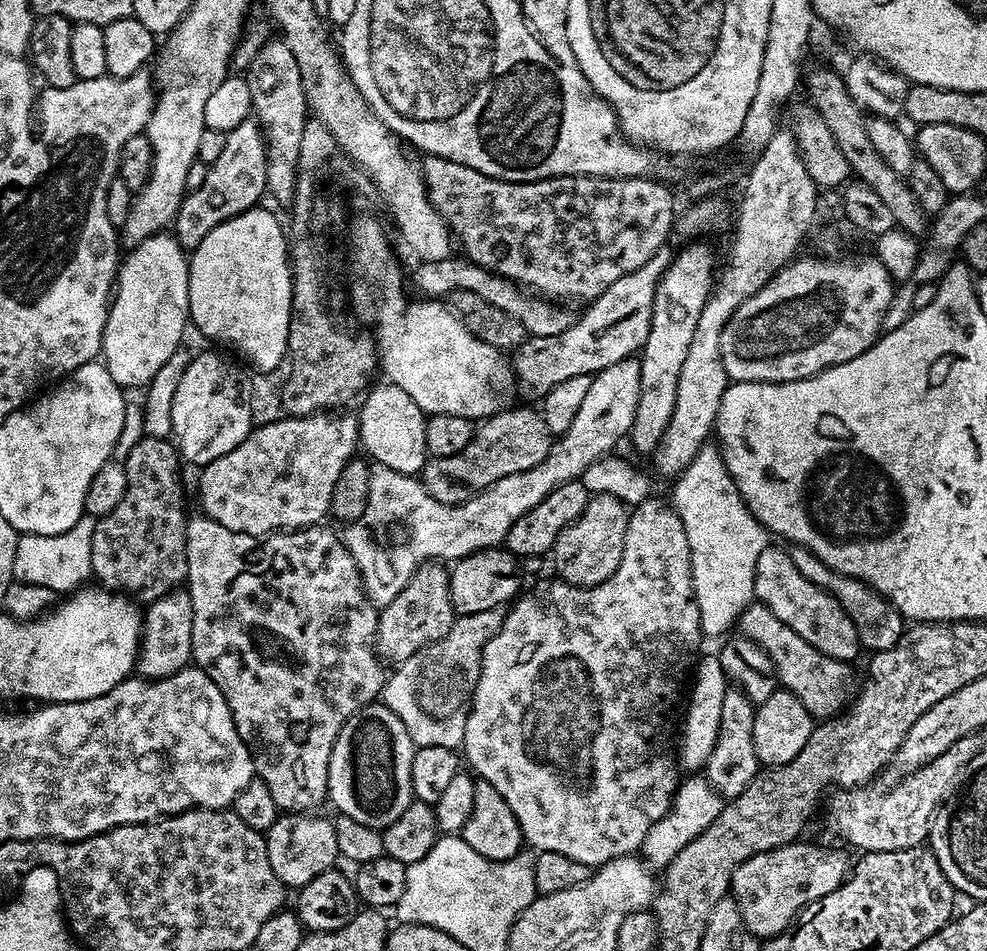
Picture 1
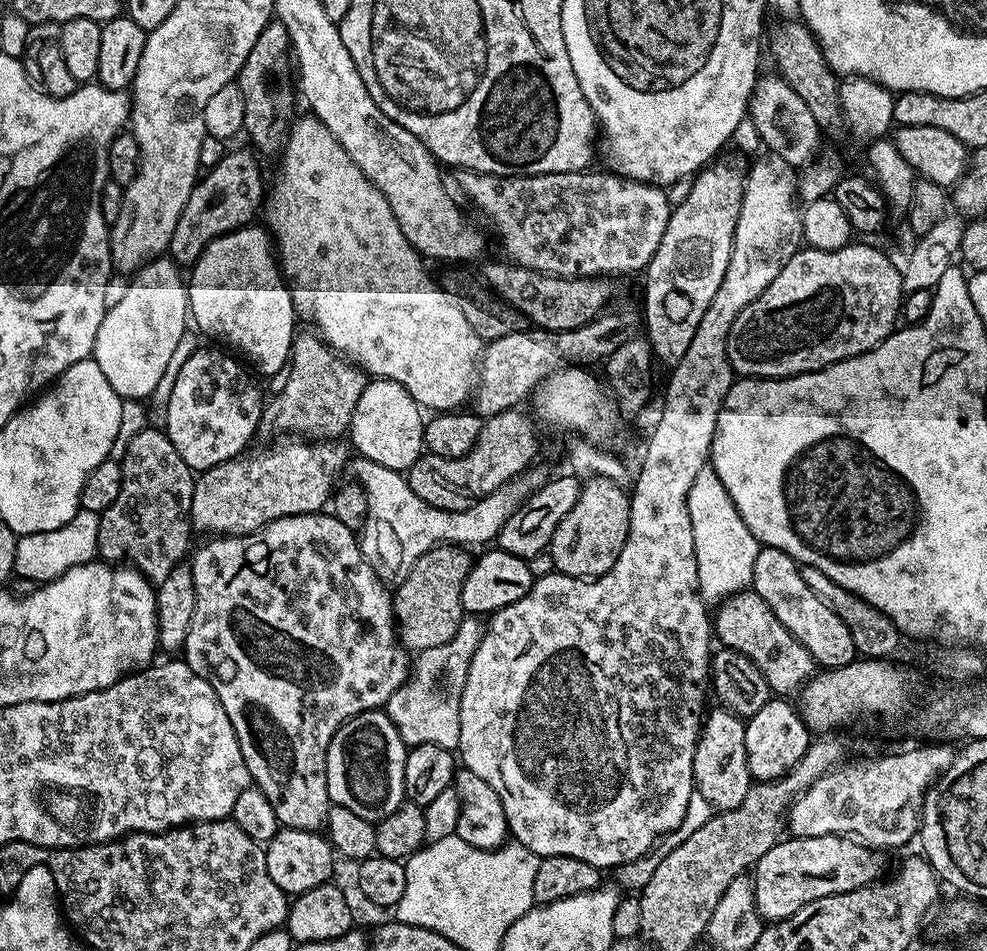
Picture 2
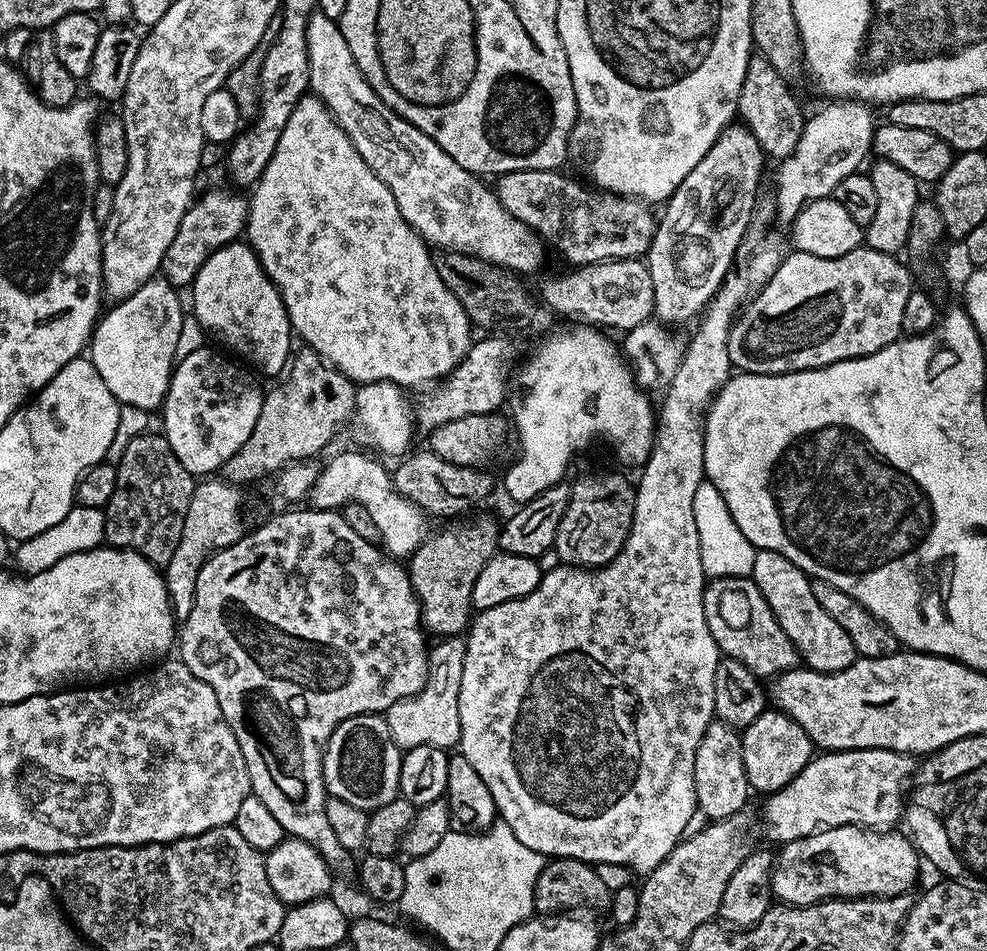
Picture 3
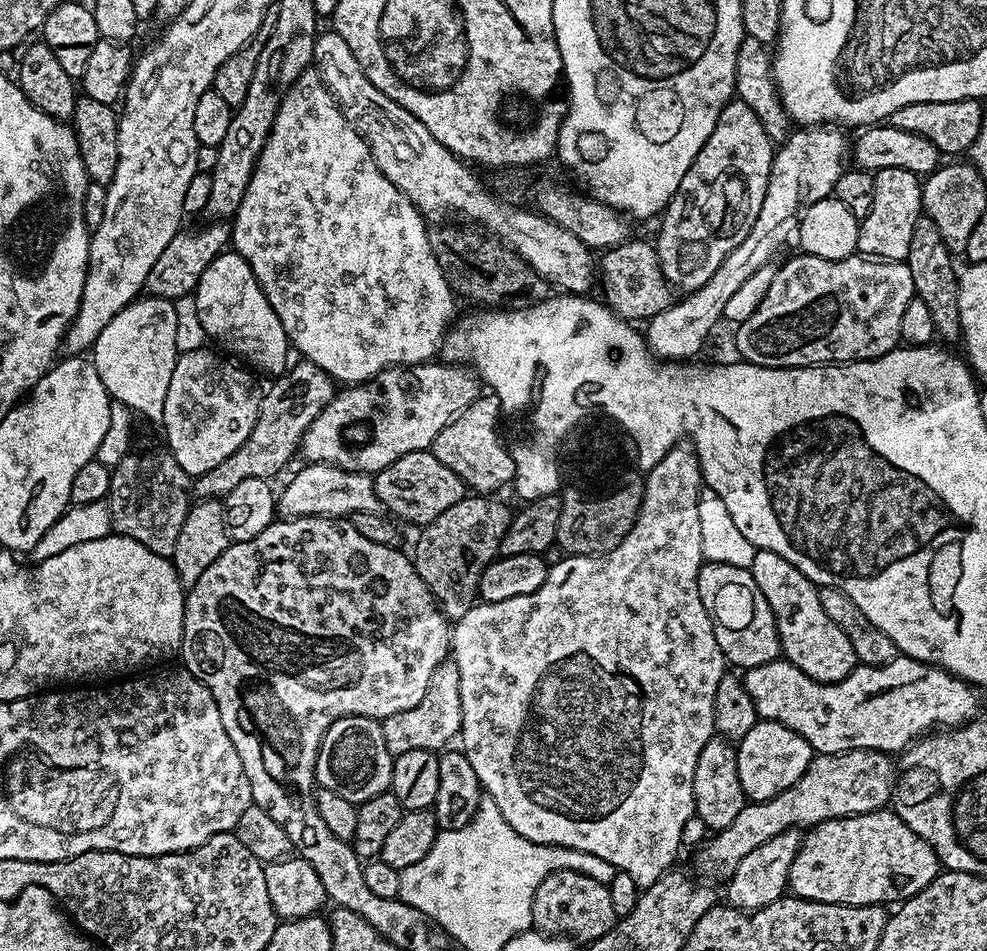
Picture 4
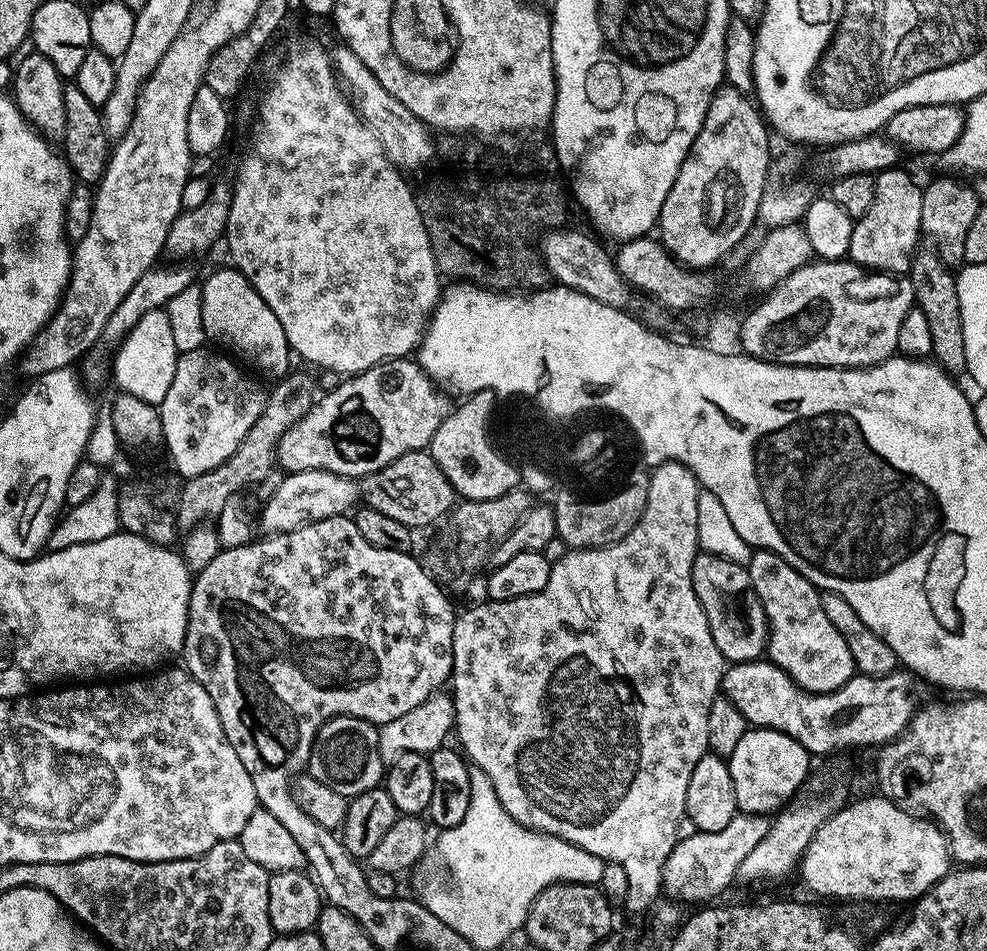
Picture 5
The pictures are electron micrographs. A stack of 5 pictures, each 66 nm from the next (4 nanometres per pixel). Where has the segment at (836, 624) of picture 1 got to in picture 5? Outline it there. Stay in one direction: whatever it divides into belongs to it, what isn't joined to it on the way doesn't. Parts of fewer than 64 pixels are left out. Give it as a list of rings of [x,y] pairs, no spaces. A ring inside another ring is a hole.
[[[753,551],[746,567],[768,619],[767,659],[786,670],[793,682],[807,692],[833,692],[851,680],[856,672],[854,658],[850,658],[846,638],[826,618],[816,585],[773,552]]]

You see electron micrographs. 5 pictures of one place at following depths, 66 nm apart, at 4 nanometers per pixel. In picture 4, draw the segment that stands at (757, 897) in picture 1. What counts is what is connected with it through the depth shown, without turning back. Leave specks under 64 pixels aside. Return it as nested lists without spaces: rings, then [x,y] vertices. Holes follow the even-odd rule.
[[[881,810],[843,816],[837,820],[823,820],[821,824],[815,825],[800,841],[800,849],[790,866],[788,888],[793,896],[801,896],[803,900],[817,900],[823,904],[896,906],[918,894],[918,890],[926,890],[926,886],[930,886],[930,882],[941,871],[940,859],[930,845],[918,838],[918,834],[914,834],[914,830],[910,830],[910,826],[906,826],[906,822],[902,822],[895,812]]]

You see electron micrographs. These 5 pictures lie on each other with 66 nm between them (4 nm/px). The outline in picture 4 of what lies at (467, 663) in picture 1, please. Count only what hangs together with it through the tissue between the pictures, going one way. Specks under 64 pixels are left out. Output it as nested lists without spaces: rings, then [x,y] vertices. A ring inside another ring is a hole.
[[[449,658],[438,666],[431,686],[426,690],[426,698],[410,710],[402,710],[393,716],[383,717],[382,734],[386,734],[386,746],[393,757],[406,754],[406,750],[444,750],[451,740],[455,741],[460,734],[462,722],[462,698],[458,686],[458,666]]]

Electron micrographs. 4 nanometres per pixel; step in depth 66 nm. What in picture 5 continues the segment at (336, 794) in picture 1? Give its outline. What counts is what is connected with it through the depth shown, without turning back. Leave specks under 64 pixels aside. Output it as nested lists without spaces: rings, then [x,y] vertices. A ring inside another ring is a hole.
[[[336,716],[328,720],[316,735],[312,753],[308,759],[307,775],[318,778],[330,790],[349,798],[362,794],[371,788],[381,787],[386,776],[386,765],[378,748],[377,725],[353,716]]]

